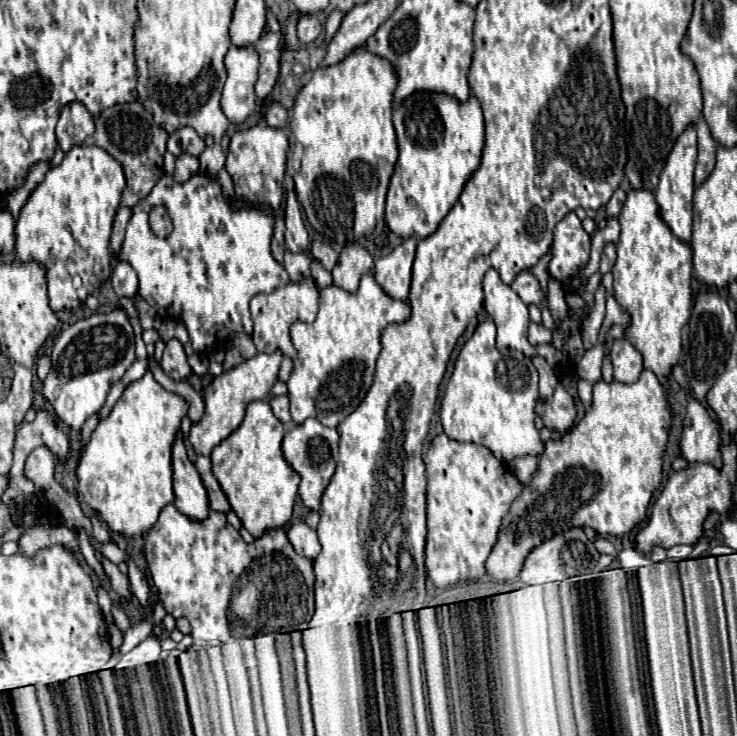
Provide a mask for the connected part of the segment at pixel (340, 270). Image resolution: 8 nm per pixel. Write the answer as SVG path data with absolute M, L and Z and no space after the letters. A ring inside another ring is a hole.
M348 244L340 254L336 268L332 270L334 278L332 284L354 294L358 290L360 278L364 274L370 274L372 270L374 270L372 256L360 244Z

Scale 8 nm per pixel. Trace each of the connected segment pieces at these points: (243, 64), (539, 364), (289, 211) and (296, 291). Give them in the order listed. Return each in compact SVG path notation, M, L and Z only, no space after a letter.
M230 46L226 54L228 80L222 90L222 112L232 124L242 124L256 110L254 84L258 78L258 54L252 46Z
M536 355L532 358L532 362L539 373L540 397L546 401L550 399L554 393L557 386L557 378L553 368L543 357Z
M296 192L286 194L286 208L284 208L284 220L286 220L286 232L284 232L284 244L290 252L308 252L308 232L302 220L300 204L296 200Z
M306 278L302 282L290 282L284 288L278 288L270 294L262 294L262 296L254 296L254 300L250 302L250 310L252 310L252 320L254 320L254 332L252 332L252 340L258 348L258 352L274 352L280 350L284 356L294 358L296 350L290 342L290 326L300 320L300 322L314 322L316 314L318 314L318 288L314 286L312 278Z

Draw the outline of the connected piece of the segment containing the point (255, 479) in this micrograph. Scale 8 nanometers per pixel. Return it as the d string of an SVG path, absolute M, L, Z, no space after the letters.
M256 400L248 404L246 416L238 430L222 440L210 456L212 472L220 482L232 510L254 538L260 538L266 528L284 526L292 518L300 476L282 456L280 446L284 434L284 424L274 416L270 404L266 400Z

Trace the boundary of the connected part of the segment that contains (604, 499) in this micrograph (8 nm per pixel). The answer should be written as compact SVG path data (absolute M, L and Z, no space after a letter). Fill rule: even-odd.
M644 370L632 384L622 384L616 380L608 384L598 380L592 390L592 404L584 412L584 418L558 440L550 438L544 442L544 452L538 458L538 470L534 472L530 484L524 486L520 496L512 502L508 514L502 518L498 540L486 560L488 576L494 580L514 580L520 574L526 556L546 538L570 530L570 522L578 528L590 526L602 536L624 536L636 524L640 524L646 518L652 492L662 480L662 454L668 440L666 422L670 420L672 416L666 392L650 370Z

